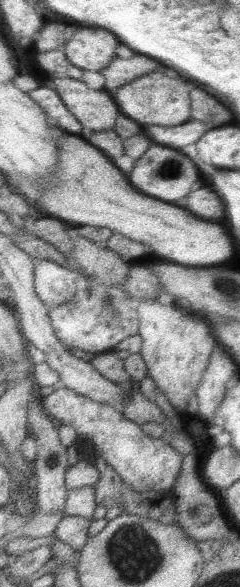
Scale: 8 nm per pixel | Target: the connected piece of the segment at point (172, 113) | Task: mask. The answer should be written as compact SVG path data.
M151 72L147 76L141 76L125 86L121 86L113 102L121 110L123 116L135 120L139 126L155 124L155 126L177 126L191 120L191 100L187 92L187 82L183 82L179 76L165 76L161 72Z

